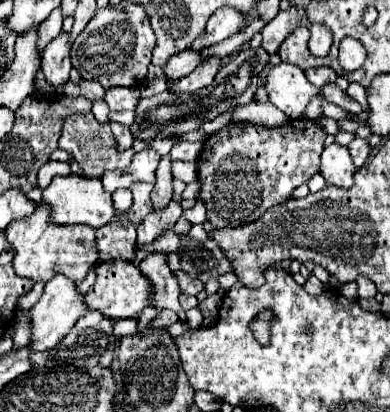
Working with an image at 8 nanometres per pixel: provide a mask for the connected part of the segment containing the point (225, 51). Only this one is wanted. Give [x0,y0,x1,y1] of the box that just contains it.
[201,18,266,58]

